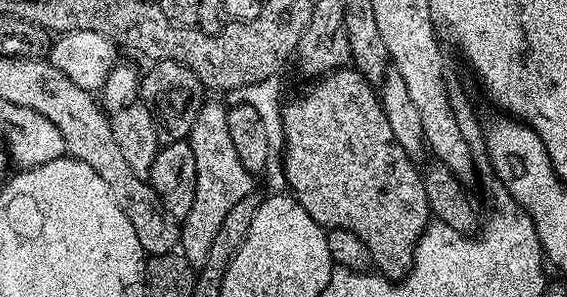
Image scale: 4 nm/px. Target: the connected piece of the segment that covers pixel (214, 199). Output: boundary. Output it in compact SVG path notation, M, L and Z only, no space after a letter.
M204 101L201 112L191 129L190 144L193 148L193 160L197 160L197 197L193 200L193 209L181 222L181 252L196 268L205 264L209 248L213 245L213 236L233 209L233 204L245 200L253 192L253 176L241 164L237 151L233 149L233 139L229 137L228 107L219 102Z

